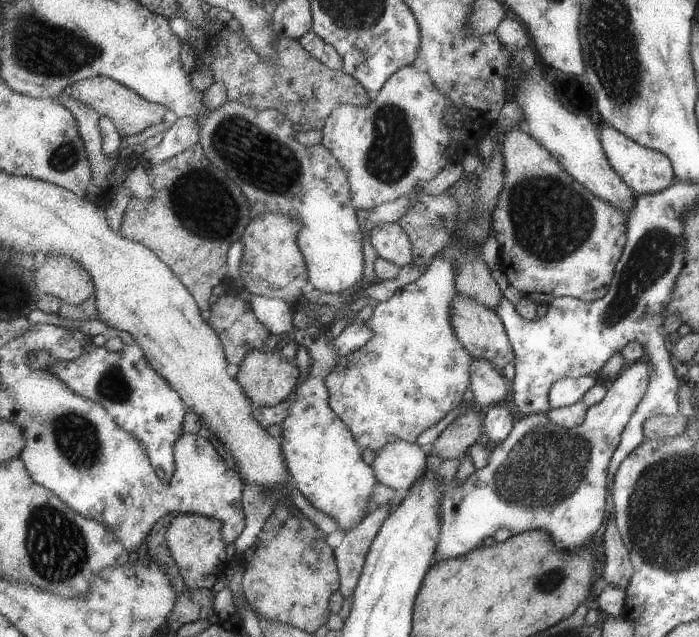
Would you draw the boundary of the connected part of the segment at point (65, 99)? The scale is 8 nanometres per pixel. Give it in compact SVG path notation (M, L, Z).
M60 92L57 99L64 107L70 110L77 120L78 133L85 143L86 154L90 159L90 167L94 172L92 185L92 196L108 185L109 177L105 175L108 171L103 163L101 135L98 129L98 112L92 106L79 102L68 96L66 92Z

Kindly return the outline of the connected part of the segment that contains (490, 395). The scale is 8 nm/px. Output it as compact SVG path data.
M474 358L470 366L469 386L472 392L472 403L482 408L490 404L505 401L507 382L501 371L498 371L486 360Z

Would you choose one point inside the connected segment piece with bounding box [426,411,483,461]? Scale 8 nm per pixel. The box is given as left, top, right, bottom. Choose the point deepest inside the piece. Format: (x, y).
(466, 429)

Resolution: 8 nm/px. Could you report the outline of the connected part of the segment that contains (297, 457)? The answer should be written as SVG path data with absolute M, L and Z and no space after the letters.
M355 320L346 325L333 340L326 340L325 333L314 326L294 328L294 341L307 349L312 363L304 380L295 386L294 400L287 416L276 429L281 434L278 436L282 438L282 451L287 470L290 470L288 484L296 487L315 510L329 515L339 529L347 532L365 516L363 512L375 486L374 470L361 460L351 431L331 408L325 378L333 370L337 358L361 348L371 338L372 330L364 322Z

